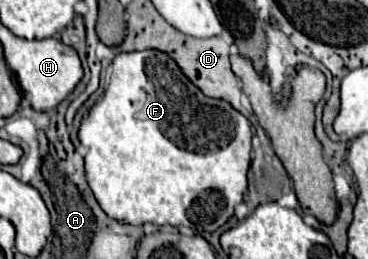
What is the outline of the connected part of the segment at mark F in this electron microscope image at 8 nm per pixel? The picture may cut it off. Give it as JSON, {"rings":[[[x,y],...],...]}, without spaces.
{"rings":[[[144,50],[118,54],[112,68],[110,86],[106,88],[104,98],[88,110],[78,130],[78,140],[86,150],[88,186],[100,208],[120,224],[150,222],[158,226],[188,226],[198,234],[224,226],[248,190],[246,174],[252,150],[250,120],[228,102],[206,98],[164,52]]]}

